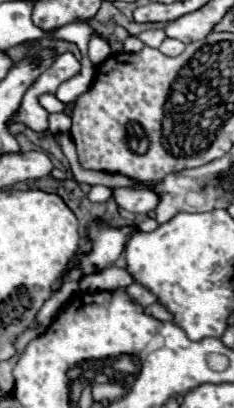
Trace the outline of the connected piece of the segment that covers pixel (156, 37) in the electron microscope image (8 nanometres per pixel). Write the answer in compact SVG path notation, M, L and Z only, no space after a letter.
M155 28L155 30L147 30L147 32L139 34L137 38L139 38L143 44L151 46L151 48L159 48L159 46L161 46L161 42L165 40L165 32L163 32L163 30L159 30L159 28Z

